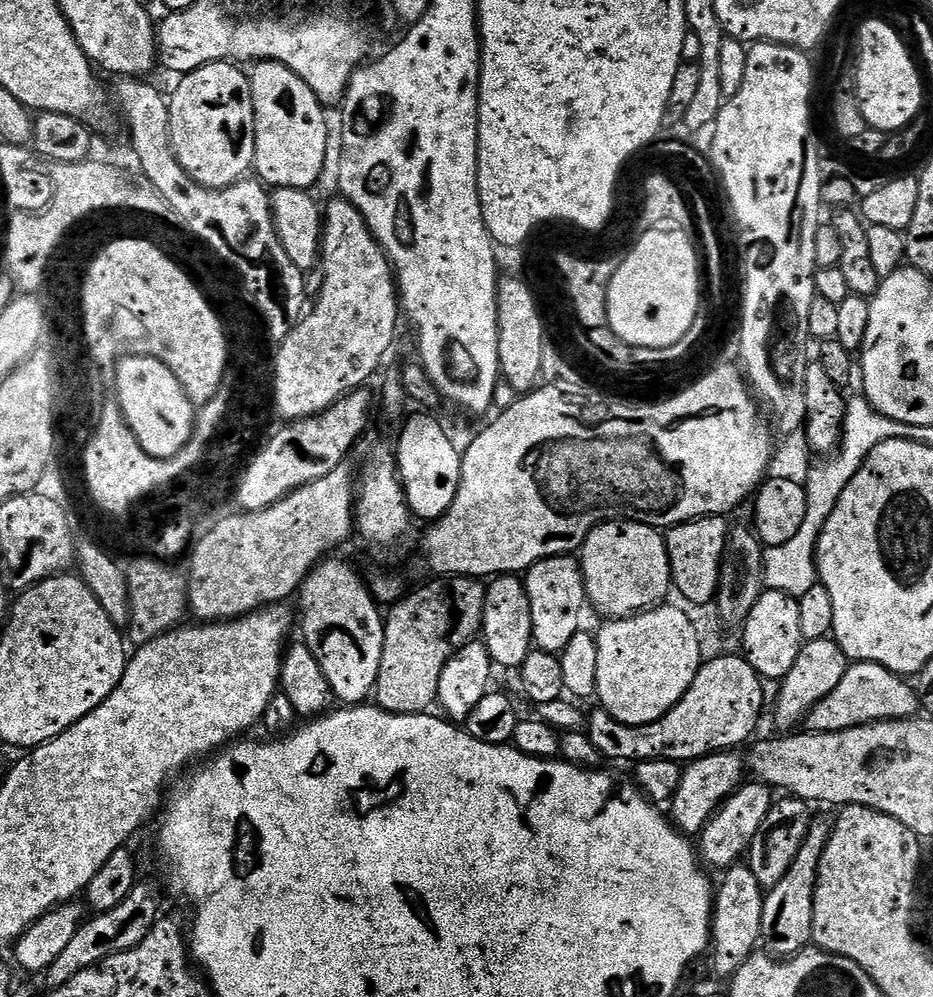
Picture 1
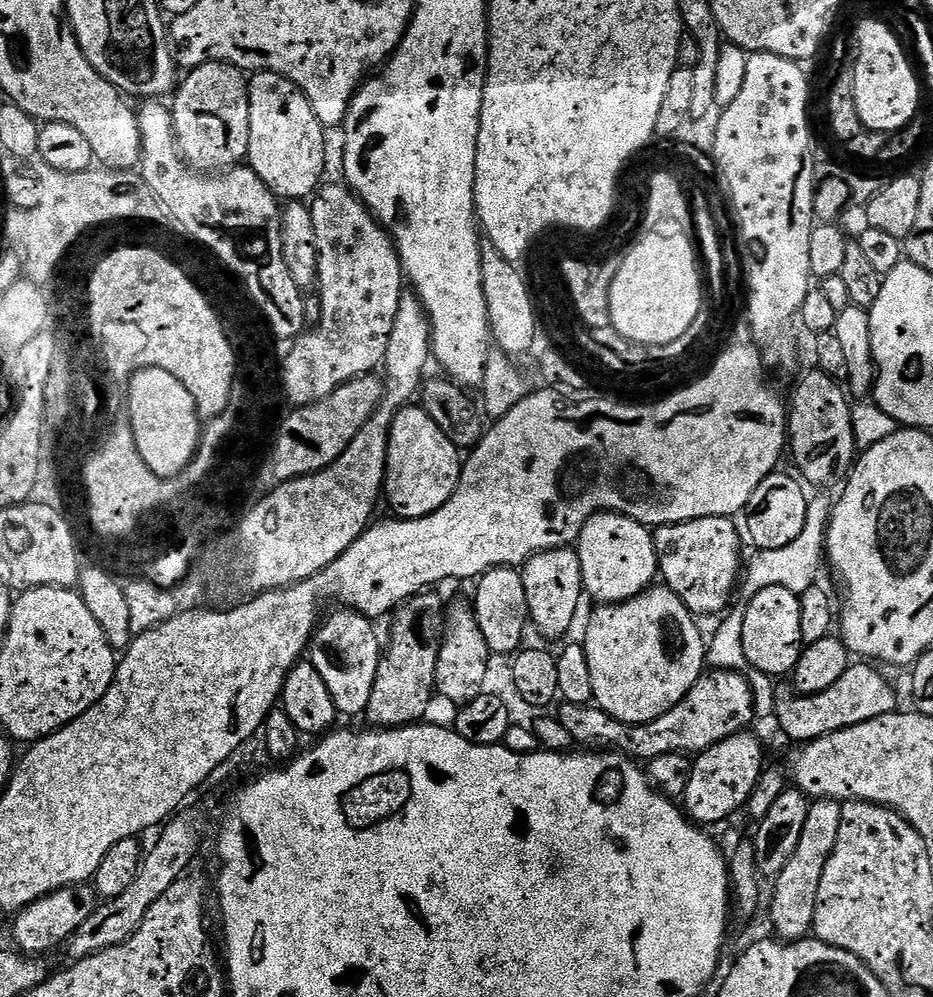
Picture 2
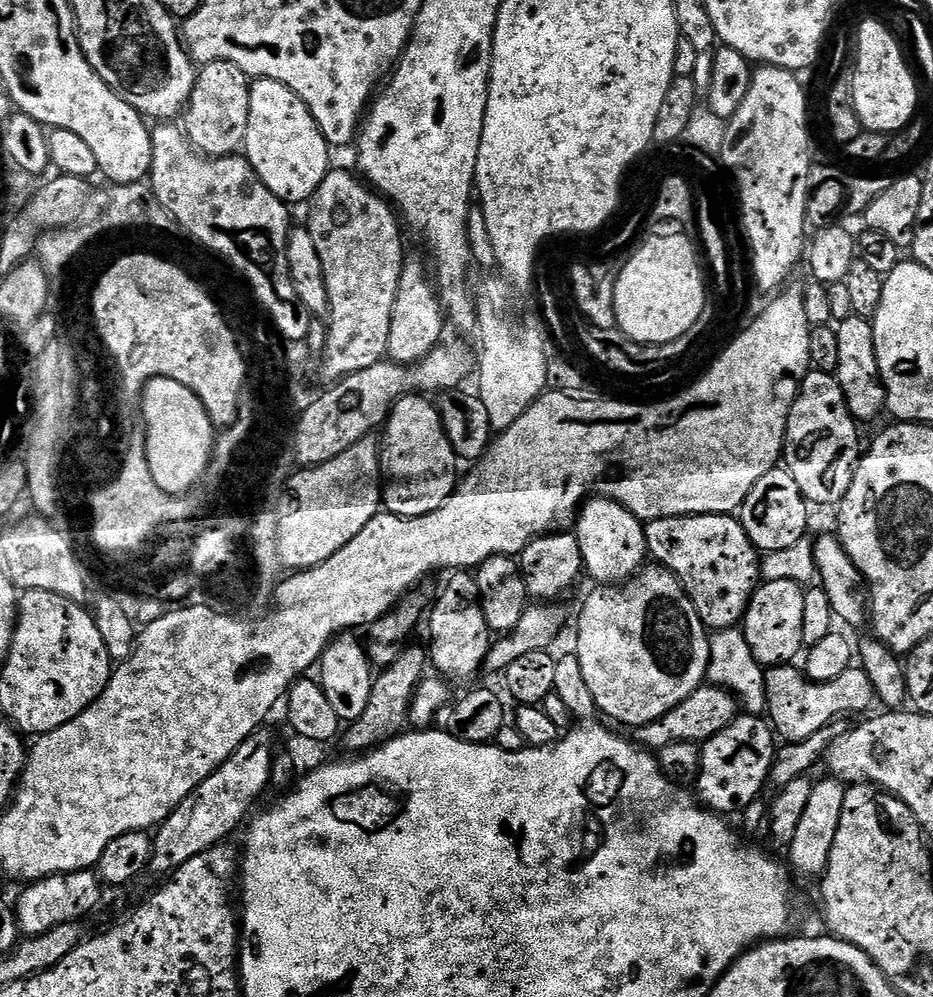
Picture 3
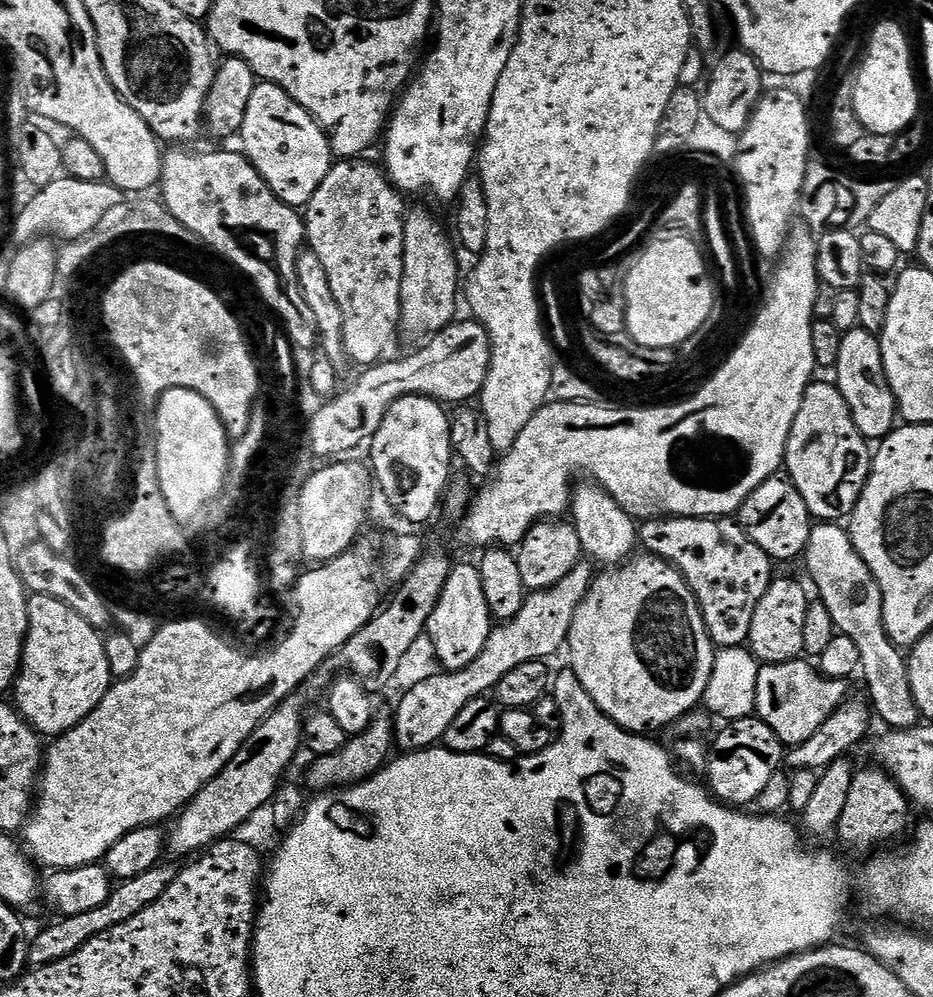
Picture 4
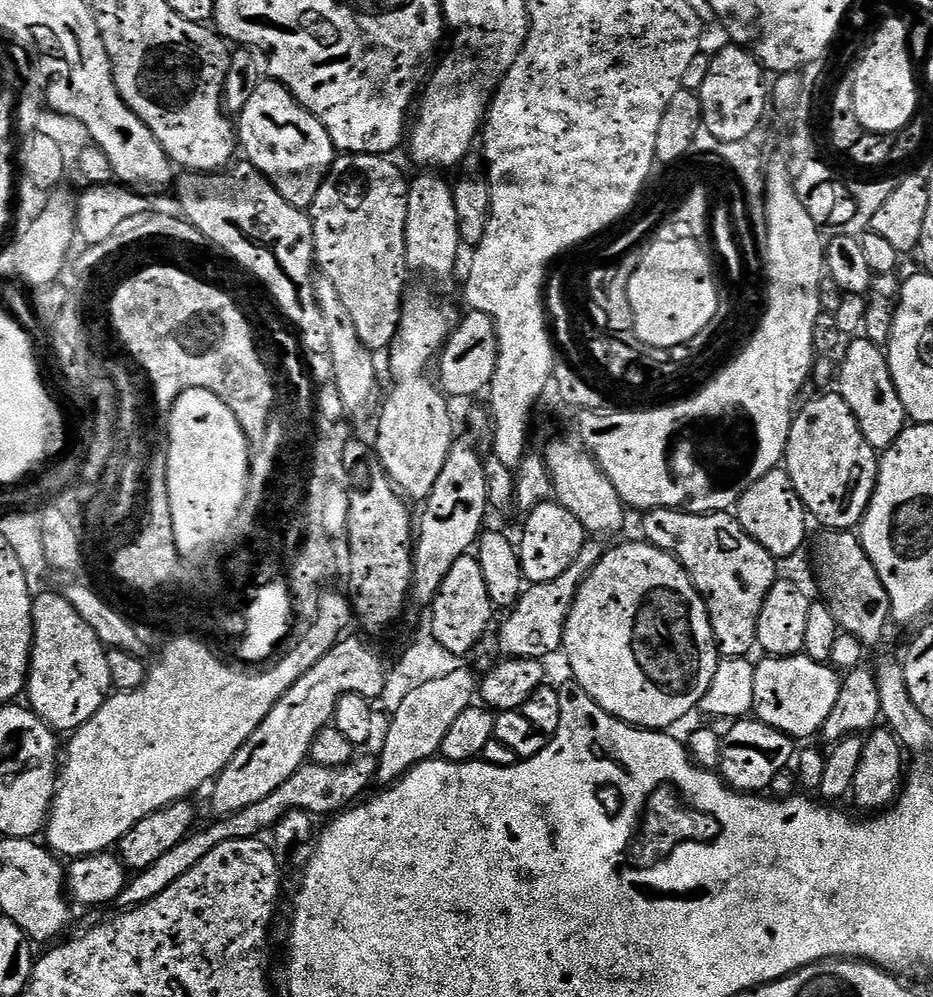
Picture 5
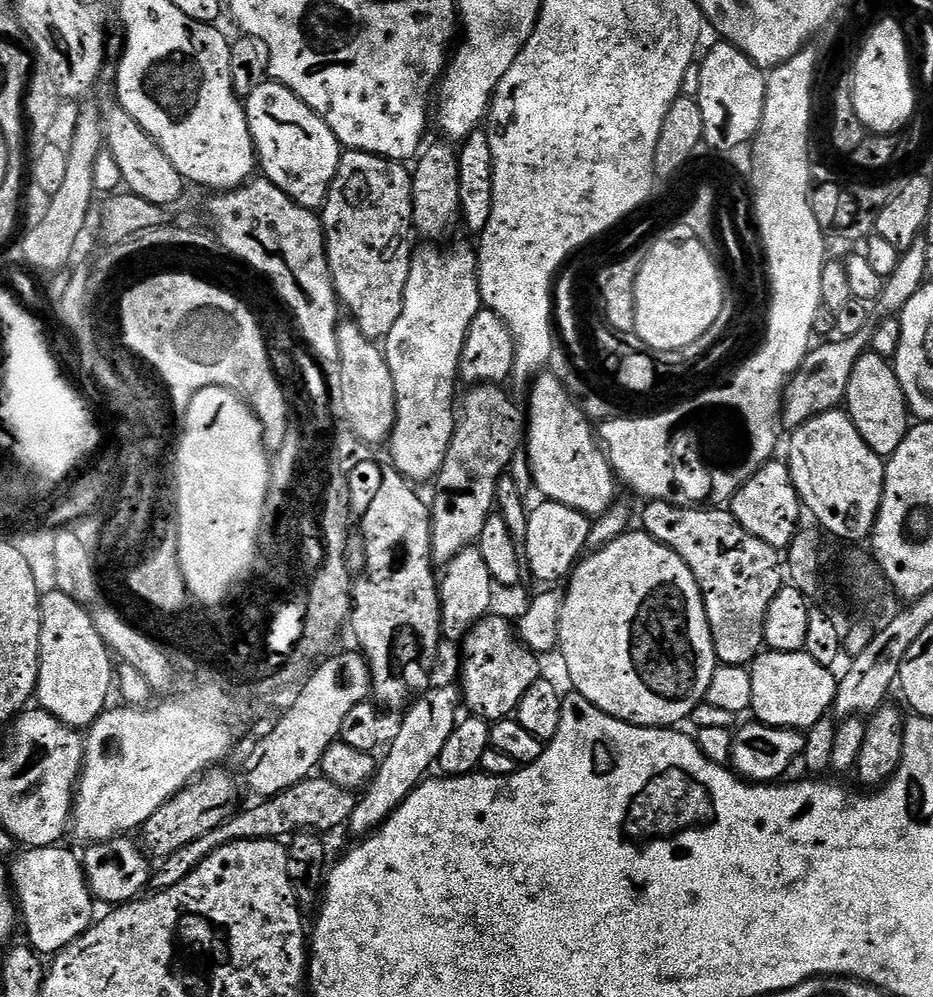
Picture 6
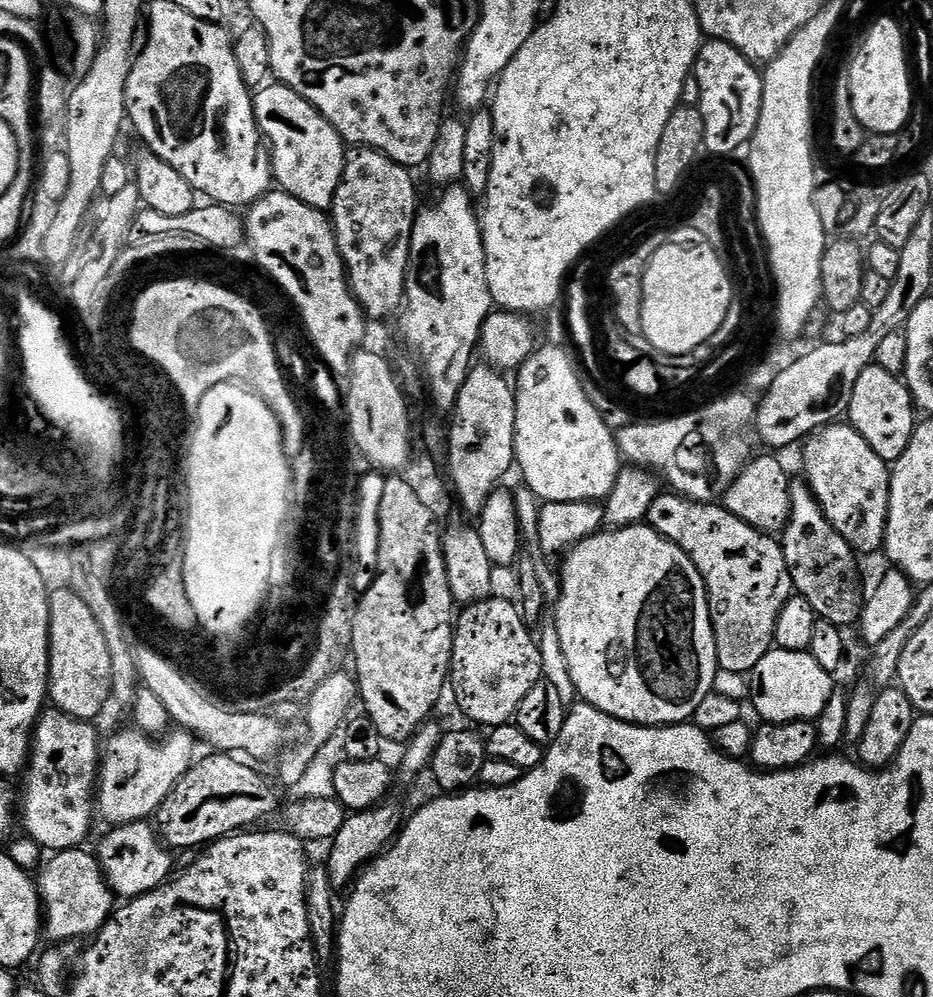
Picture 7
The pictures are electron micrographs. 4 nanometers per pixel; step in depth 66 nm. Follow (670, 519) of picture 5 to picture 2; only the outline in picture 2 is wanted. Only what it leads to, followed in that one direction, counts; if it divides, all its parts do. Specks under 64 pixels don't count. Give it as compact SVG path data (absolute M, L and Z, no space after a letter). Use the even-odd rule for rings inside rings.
M711 516L687 520L681 524L661 524L655 529L659 575L667 588L678 594L678 598L682 598L684 605L697 618L719 617L727 613L733 603L732 595L738 592L742 580L742 532L738 524L736 529L735 523L737 524L735 519L727 516Z

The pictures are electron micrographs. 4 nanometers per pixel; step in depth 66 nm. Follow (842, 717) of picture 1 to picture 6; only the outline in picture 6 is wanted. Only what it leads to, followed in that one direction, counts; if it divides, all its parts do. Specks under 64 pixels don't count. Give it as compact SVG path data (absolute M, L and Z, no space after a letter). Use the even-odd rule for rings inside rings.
M761 651L750 665L750 673L753 684L750 712L761 724L807 730L814 726L814 722L829 715L835 705L837 677L833 669L814 662L808 652Z

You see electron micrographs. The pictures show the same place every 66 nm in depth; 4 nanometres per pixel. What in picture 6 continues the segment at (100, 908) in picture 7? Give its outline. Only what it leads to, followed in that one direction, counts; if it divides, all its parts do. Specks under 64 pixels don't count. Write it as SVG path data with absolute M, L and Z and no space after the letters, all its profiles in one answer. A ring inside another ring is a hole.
M65 846L30 848L21 851L10 864L10 883L22 926L28 930L27 943L41 957L52 958L74 943L94 923L94 897L84 879L83 863Z

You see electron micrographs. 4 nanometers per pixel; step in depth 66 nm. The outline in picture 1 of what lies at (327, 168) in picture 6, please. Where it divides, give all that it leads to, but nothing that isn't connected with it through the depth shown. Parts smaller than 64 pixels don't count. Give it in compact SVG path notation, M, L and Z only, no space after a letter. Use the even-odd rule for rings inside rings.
M262 60L250 72L250 90L254 102L254 122L256 123L256 163L254 172L265 185L278 188L315 189L320 175L324 172L324 163L328 160L328 120L324 117L325 105L319 98L282 62Z

